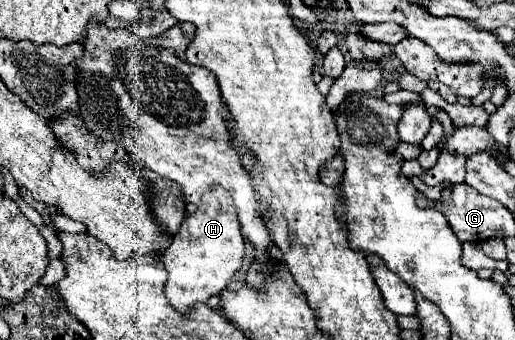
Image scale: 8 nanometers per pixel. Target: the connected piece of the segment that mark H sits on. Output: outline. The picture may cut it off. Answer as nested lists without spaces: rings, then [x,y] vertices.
[[[224,189],[206,193],[198,211],[184,219],[180,233],[172,237],[172,243],[160,259],[168,271],[164,293],[176,311],[190,313],[198,303],[206,303],[212,295],[220,295],[244,261],[244,239],[232,197],[228,197]]]

